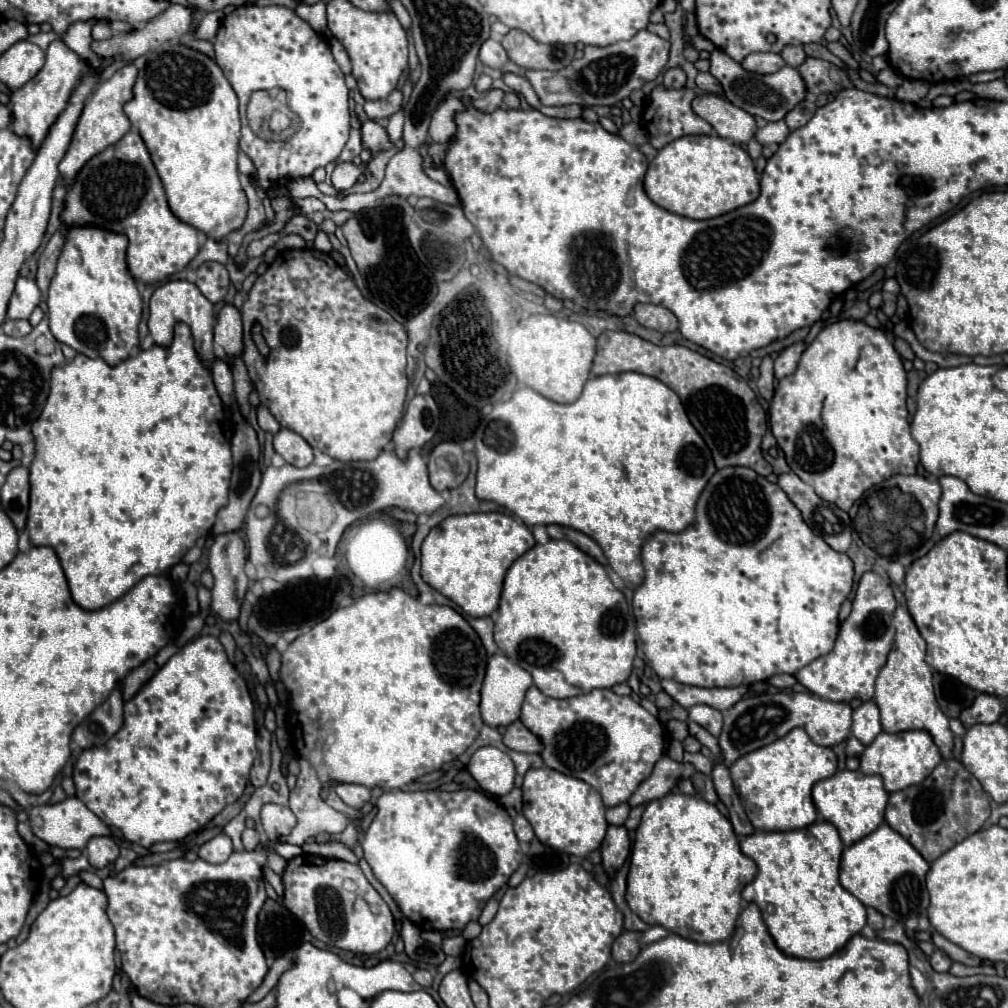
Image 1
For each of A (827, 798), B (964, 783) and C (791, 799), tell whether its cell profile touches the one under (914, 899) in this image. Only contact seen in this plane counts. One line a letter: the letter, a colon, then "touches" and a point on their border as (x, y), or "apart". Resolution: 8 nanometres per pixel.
A: touches (864, 836)
B: touches (908, 841)
C: apart

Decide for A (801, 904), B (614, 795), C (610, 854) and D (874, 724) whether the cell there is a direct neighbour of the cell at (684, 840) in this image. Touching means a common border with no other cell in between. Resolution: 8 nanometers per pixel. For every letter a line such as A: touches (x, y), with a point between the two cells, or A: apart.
A: touches (756, 871)
B: apart
C: touches (631, 845)
D: apart

